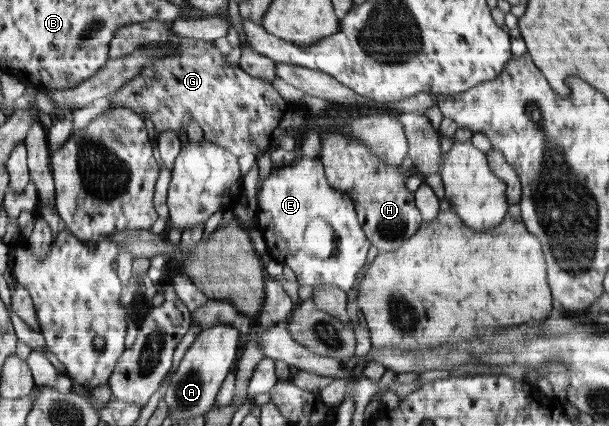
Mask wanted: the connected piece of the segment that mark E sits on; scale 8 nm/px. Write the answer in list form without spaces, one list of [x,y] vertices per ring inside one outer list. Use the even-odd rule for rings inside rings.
[[[300,156],[294,164],[289,164],[284,169],[272,169],[271,174],[261,184],[256,185],[256,190],[257,230],[264,237],[267,246],[266,253],[284,266],[290,266],[296,274],[296,283],[299,286],[332,285],[341,288],[344,292],[349,292],[356,280],[356,272],[360,270],[362,264],[366,264],[366,252],[370,248],[370,242],[366,240],[362,232],[363,225],[358,222],[359,217],[356,214],[355,204],[350,202],[350,195],[338,189],[334,190],[328,182],[322,159],[318,156],[314,158]],[[312,224],[314,228],[320,228],[322,232],[326,226],[326,234],[328,234],[328,238],[318,240],[320,244],[318,244],[318,250],[314,250],[314,258],[312,258],[312,252],[306,248],[306,236],[304,236],[306,226],[310,228]]]

